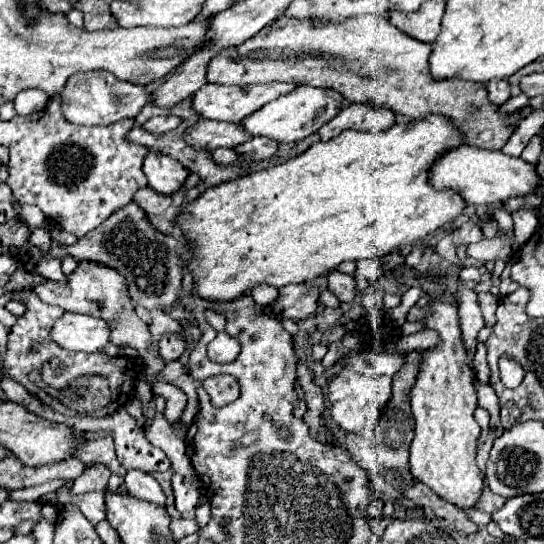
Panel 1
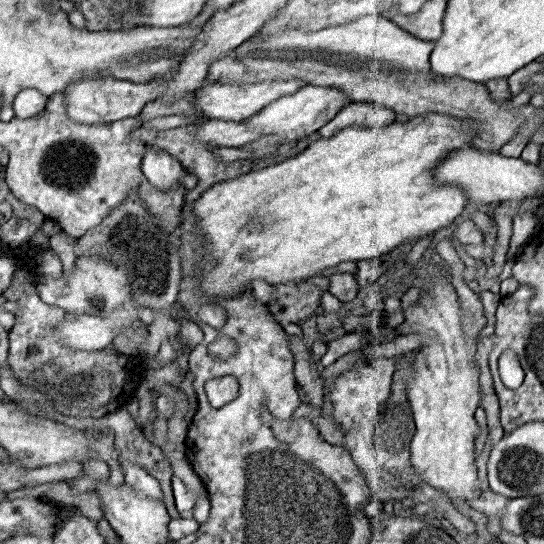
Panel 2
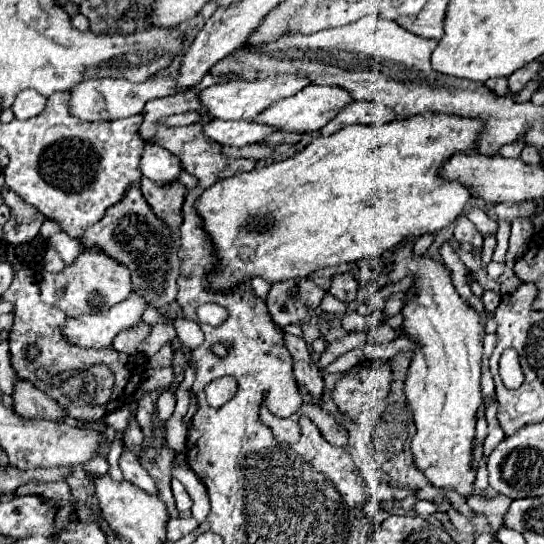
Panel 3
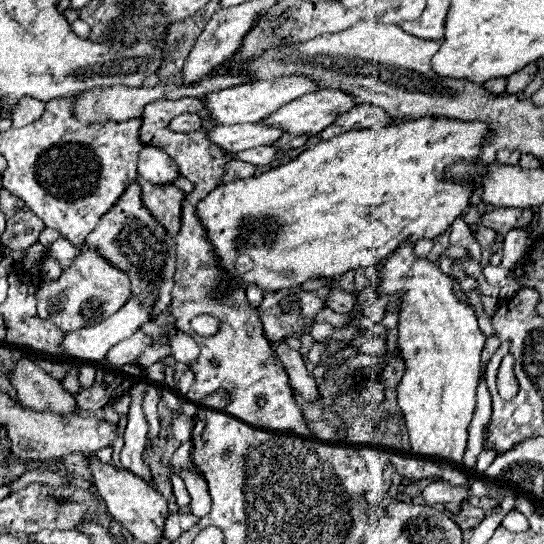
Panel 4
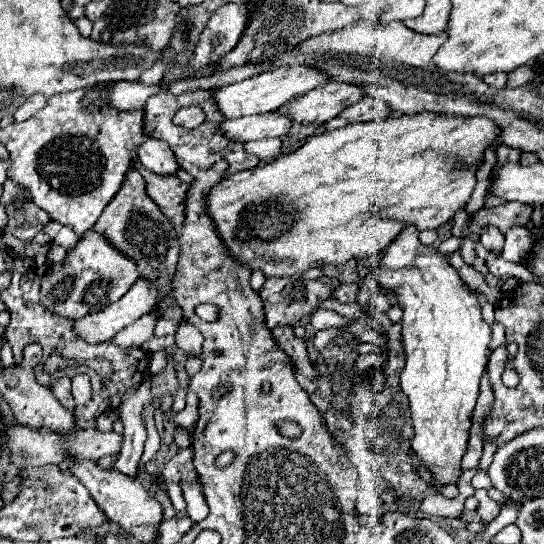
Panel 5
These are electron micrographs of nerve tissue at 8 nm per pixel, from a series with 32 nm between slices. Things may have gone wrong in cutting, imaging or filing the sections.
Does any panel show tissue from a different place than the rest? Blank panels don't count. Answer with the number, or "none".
none

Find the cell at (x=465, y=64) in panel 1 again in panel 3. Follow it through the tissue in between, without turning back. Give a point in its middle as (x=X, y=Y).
(x=510, y=10)

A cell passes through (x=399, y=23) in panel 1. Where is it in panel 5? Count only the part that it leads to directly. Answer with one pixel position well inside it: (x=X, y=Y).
(x=436, y=18)

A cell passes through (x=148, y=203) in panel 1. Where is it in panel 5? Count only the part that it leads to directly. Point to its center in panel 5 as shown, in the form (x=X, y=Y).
(x=170, y=194)

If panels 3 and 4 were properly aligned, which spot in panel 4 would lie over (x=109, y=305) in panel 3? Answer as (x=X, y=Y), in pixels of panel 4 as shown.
(x=104, y=318)

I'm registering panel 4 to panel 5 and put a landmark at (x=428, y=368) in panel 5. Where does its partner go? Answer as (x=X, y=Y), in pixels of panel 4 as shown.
(x=424, y=379)

